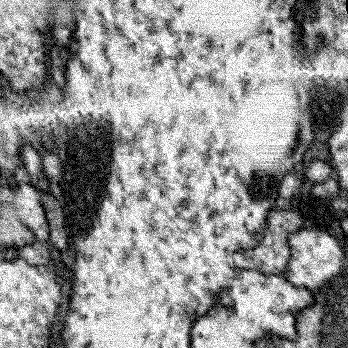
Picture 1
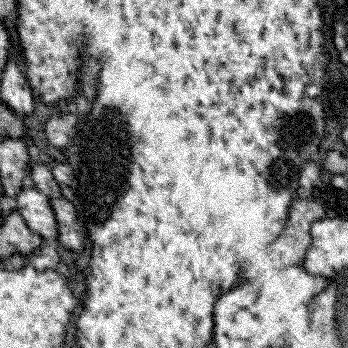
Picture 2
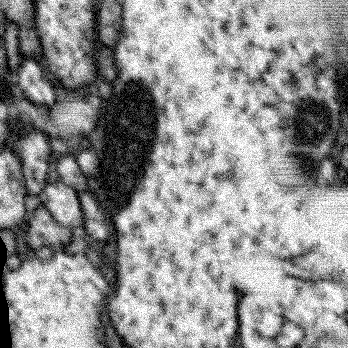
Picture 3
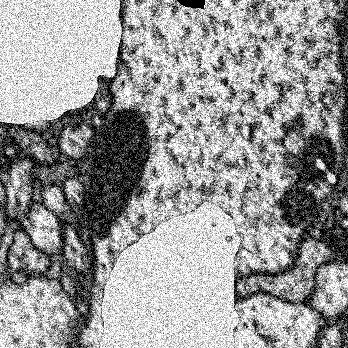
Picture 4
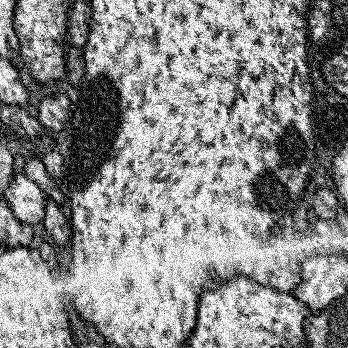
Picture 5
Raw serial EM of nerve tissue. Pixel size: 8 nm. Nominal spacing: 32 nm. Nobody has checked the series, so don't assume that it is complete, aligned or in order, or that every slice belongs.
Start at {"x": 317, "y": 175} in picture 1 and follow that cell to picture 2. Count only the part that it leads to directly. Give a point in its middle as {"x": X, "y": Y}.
{"x": 336, "y": 163}

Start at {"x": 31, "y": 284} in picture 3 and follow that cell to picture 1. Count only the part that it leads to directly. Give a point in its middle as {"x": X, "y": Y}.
{"x": 2, "y": 311}

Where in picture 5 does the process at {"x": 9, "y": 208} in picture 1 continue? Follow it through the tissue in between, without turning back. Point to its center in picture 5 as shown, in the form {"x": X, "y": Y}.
{"x": 7, "y": 230}

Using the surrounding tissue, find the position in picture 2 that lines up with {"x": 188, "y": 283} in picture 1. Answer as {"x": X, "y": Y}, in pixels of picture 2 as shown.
{"x": 213, "y": 257}

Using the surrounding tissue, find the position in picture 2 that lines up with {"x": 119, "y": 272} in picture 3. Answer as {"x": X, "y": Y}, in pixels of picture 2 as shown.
{"x": 90, "y": 287}

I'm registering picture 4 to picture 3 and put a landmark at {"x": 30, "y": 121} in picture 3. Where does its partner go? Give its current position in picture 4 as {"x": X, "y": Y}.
{"x": 19, "y": 143}

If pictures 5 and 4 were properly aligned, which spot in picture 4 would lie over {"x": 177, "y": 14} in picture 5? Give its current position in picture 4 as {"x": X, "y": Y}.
{"x": 208, "y": 24}

